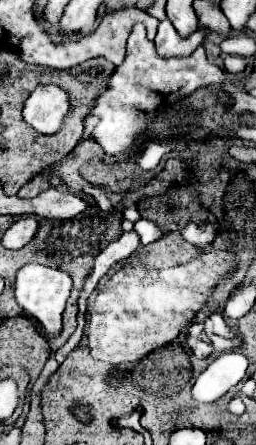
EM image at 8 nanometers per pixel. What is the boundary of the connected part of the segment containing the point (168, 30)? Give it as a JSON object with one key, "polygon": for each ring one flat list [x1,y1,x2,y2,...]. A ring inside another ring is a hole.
{"polygon":[[164,19,158,25,158,33,156,33,154,43,156,43,156,51,164,57,184,57,184,55,192,53,198,45,202,45,206,41,206,37,208,37,208,31,202,27,198,27,192,35,182,37,174,29,174,25,168,19]]}

